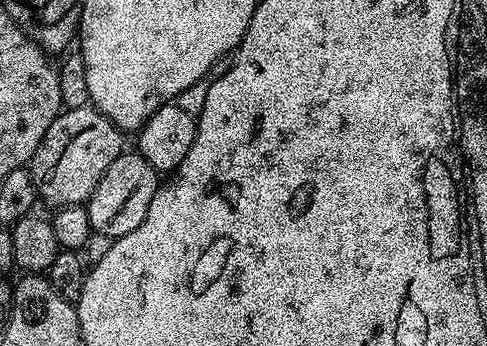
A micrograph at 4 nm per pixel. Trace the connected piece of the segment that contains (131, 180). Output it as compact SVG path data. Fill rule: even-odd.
M125 150L101 174L101 182L93 190L93 194L85 205L89 214L92 233L99 232L106 238L118 238L129 234L129 230L137 230L141 222L145 222L145 214L149 214L149 202L153 202L153 194L157 194L161 183L160 173L156 172L138 151Z

